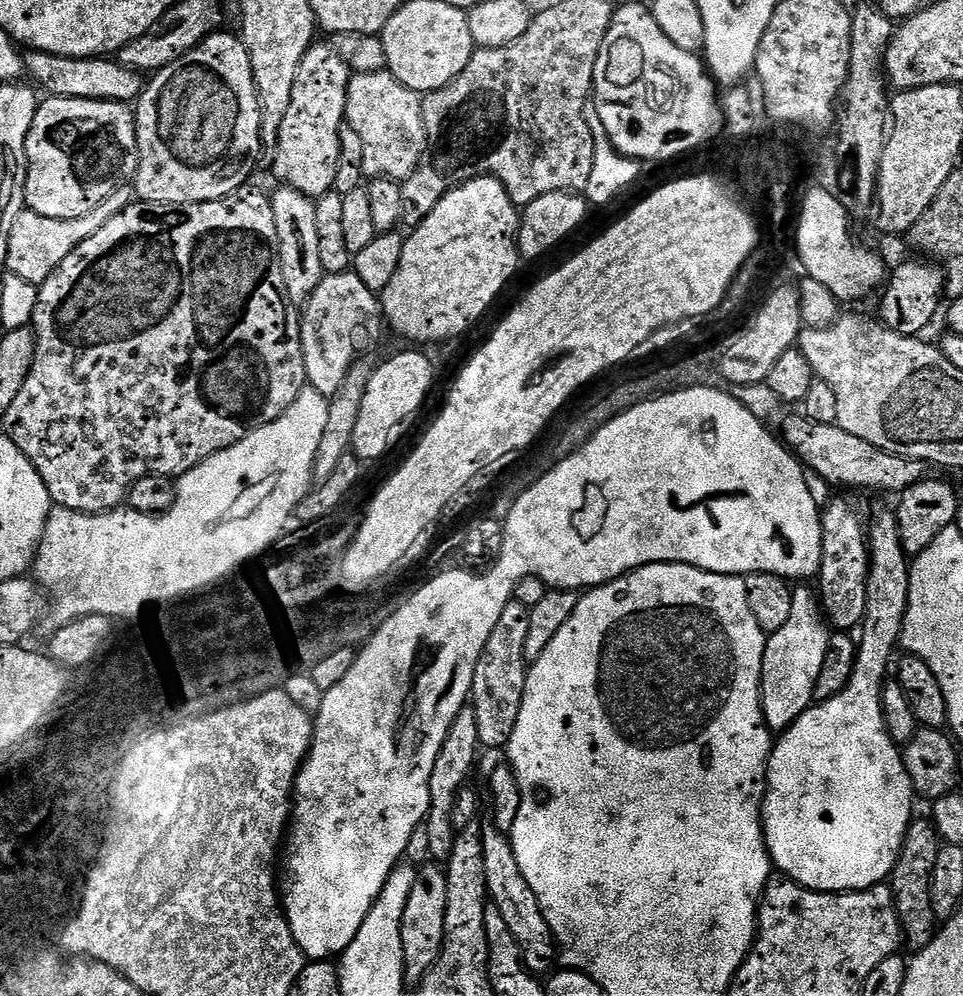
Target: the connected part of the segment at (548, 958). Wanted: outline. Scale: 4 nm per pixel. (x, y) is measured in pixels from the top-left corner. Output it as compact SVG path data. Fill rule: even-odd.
M488 826L481 831L480 837L489 901L494 906L498 906L498 914L502 914L510 934L514 934L514 942L518 942L520 957L524 960L525 968L533 974L551 973L558 964L558 945L542 914L542 906L538 906L534 890L530 890L530 882L526 882L518 866L518 858L514 858L509 833L503 832L501 828Z

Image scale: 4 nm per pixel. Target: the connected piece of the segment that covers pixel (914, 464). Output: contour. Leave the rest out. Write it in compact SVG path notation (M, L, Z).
M802 414L785 418L782 440L813 477L821 476L826 483L841 484L844 488L873 488L876 492L899 494L925 479L930 471L923 460L890 454L878 446L870 446L870 442L862 442L855 434L846 434L836 423L814 422Z

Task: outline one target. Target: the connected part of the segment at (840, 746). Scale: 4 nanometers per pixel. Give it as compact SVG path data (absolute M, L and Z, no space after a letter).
M895 511L880 512L866 528L866 539L870 559L868 562L868 597L866 598L866 614L862 621L864 633L858 636L856 650L856 664L852 668L852 675L848 677L847 684L832 696L829 700L821 700L813 703L812 707L801 714L789 728L784 729L782 735L775 741L772 757L768 759L768 783L764 790L764 803L762 805L762 823L764 826L764 840L768 844L768 855L772 863L783 875L795 884L801 884L803 888L812 888L816 892L865 892L876 884L885 883L891 877L896 864L900 860L900 853L905 845L904 839L908 833L908 825L914 819L912 813L912 800L914 793L910 774L906 774L904 757L901 749L890 738L886 730L886 722L882 718L882 702L880 690L886 683L888 672L888 659L892 651L900 644L900 629L904 627L904 615L908 609L908 573L910 571L909 557L904 554L904 547L898 534Z

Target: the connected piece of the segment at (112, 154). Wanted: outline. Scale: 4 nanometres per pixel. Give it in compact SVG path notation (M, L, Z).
M48 96L39 101L34 114L34 122L26 138L26 154L28 167L24 177L24 203L27 211L42 218L82 218L135 177L140 161L136 141L136 113L128 104L119 104L116 100Z

